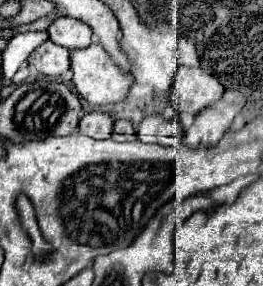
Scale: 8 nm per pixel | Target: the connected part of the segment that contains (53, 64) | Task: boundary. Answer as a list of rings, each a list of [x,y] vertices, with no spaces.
[[[50,39],[36,47],[28,59],[28,65],[36,67],[38,73],[48,77],[58,77],[70,69],[70,51],[52,43]]]

